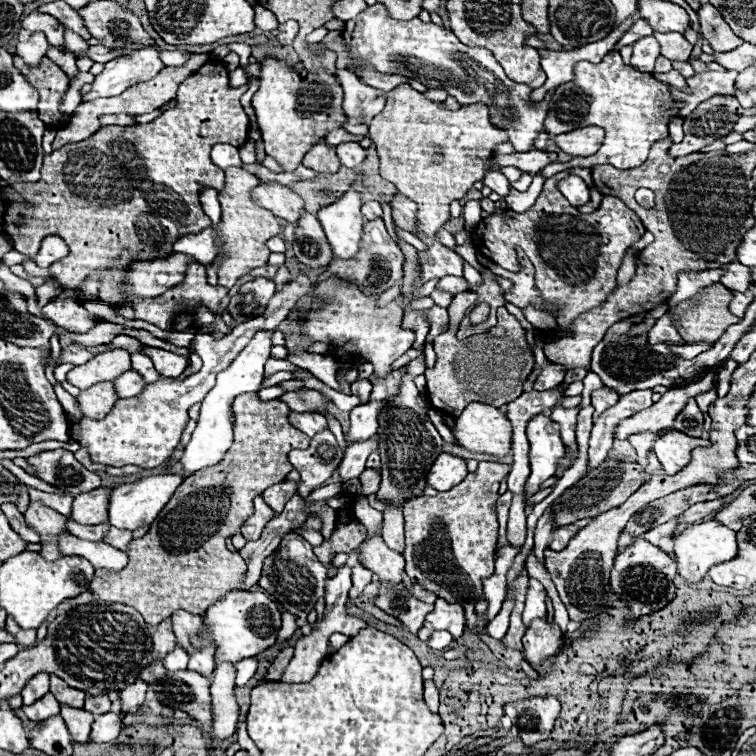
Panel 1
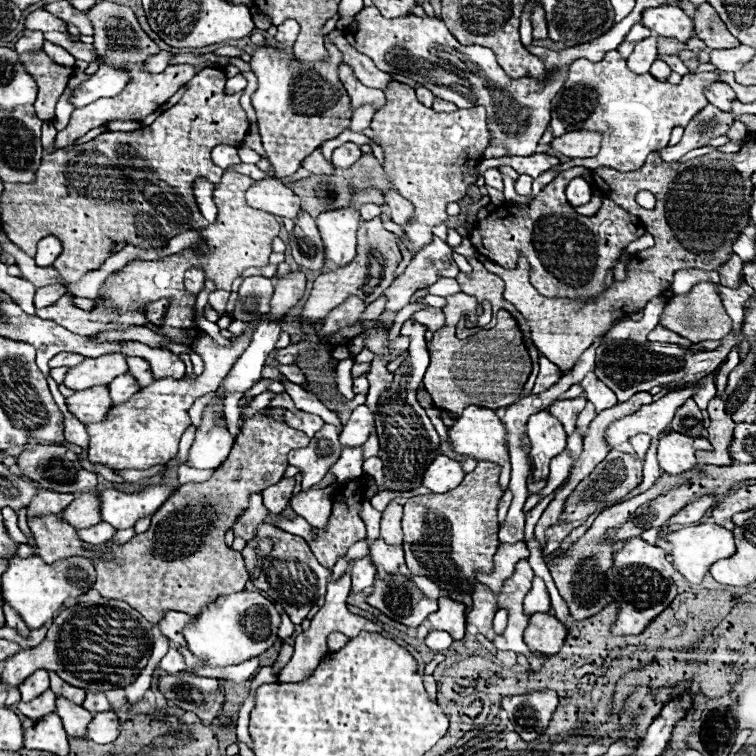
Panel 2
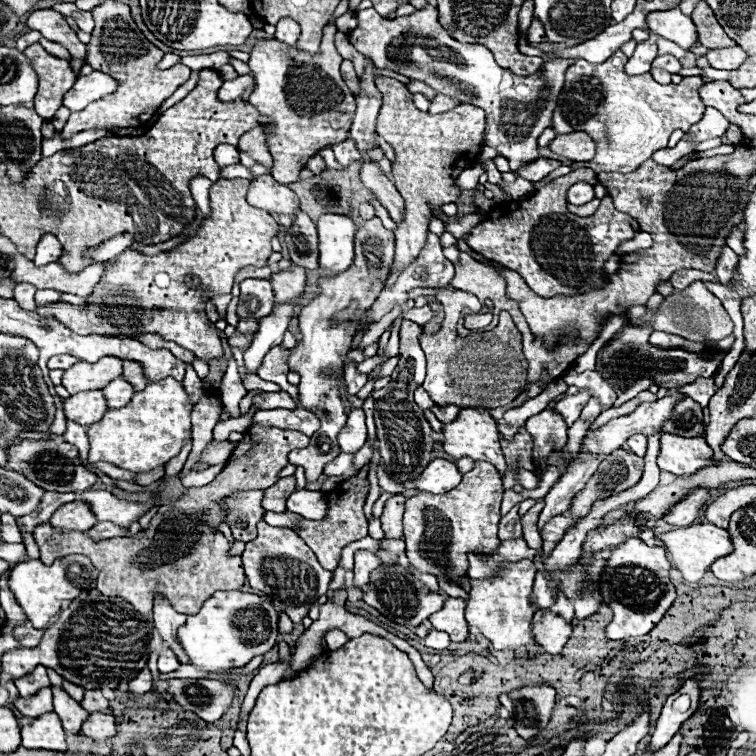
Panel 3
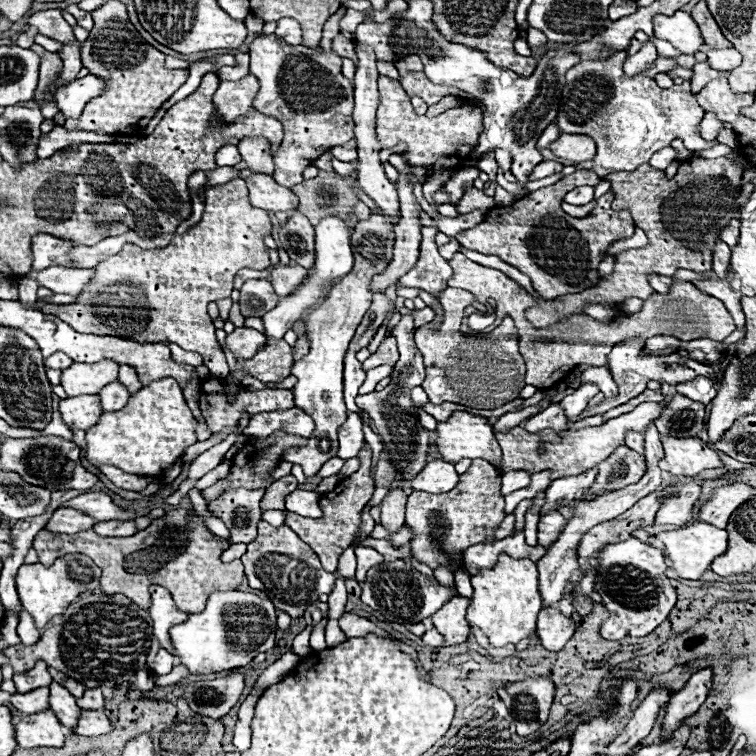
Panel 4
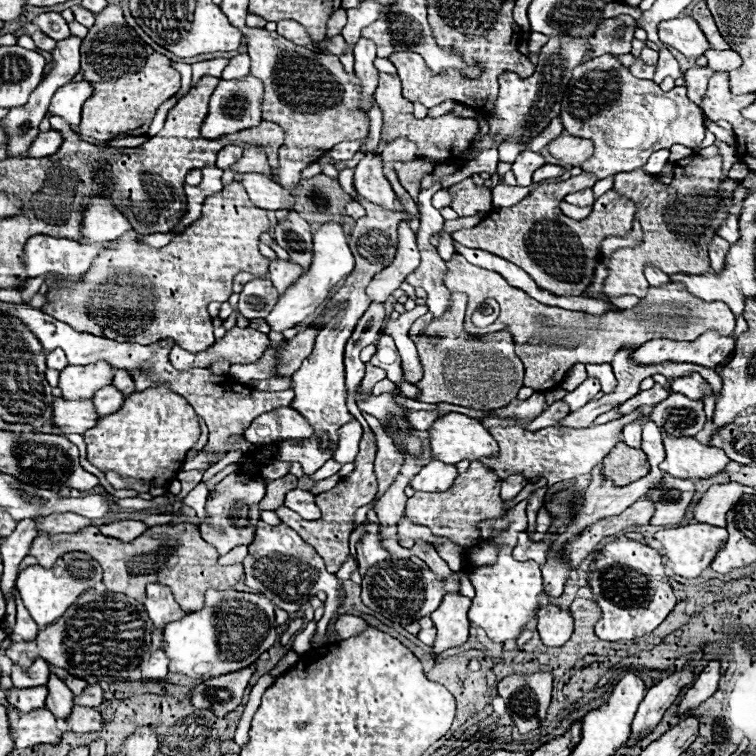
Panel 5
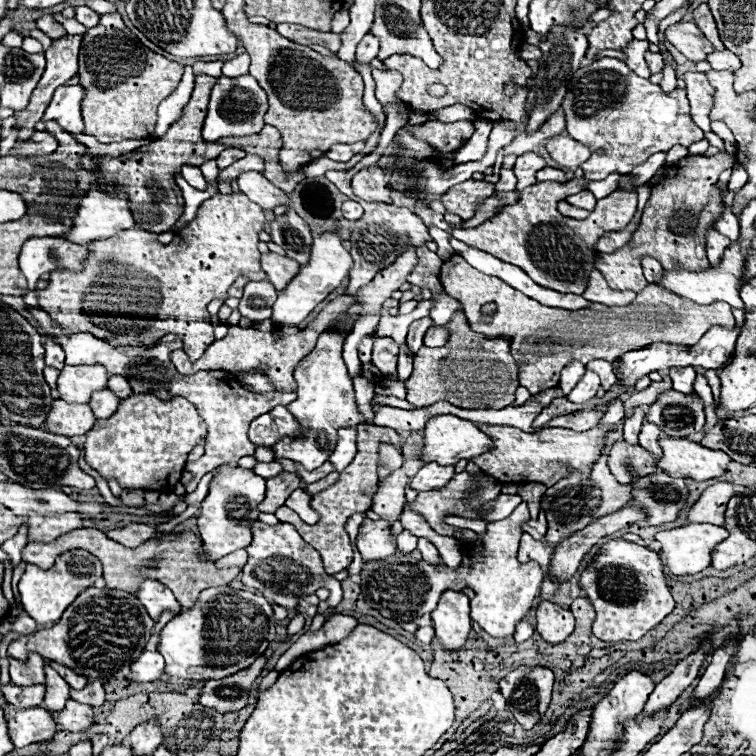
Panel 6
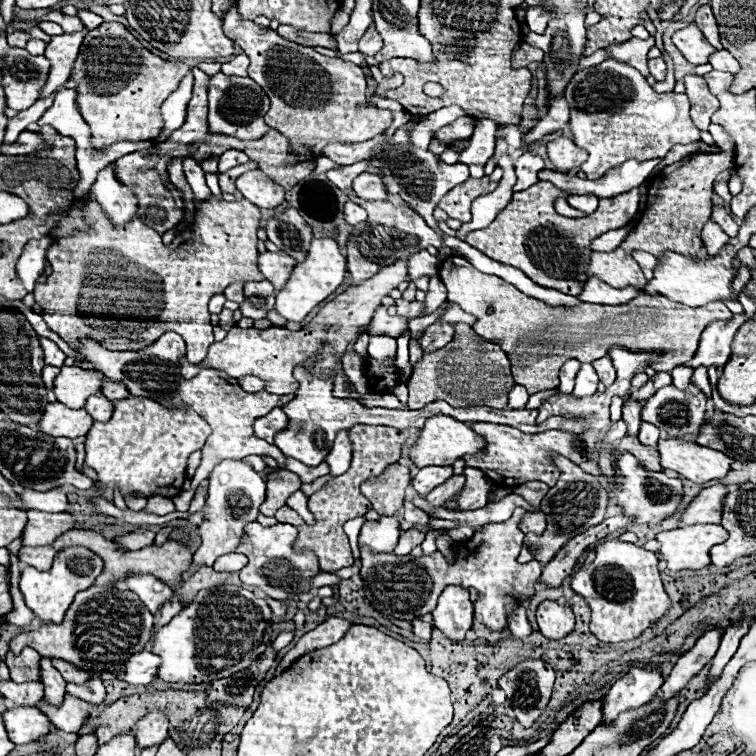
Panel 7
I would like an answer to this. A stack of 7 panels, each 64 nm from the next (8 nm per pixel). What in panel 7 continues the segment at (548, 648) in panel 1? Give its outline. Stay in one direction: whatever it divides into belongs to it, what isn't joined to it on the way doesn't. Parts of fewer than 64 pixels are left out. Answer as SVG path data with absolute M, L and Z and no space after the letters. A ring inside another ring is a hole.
M544 600L536 610L536 618L540 632L550 640L560 640L574 630L572 610L554 600Z

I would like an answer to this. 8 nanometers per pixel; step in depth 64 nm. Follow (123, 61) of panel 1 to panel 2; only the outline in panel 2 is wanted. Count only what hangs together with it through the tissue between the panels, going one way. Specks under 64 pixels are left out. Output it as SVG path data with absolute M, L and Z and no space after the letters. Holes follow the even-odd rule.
M160 50L158 54L148 56L148 60L146 60L142 66L144 66L144 70L146 70L146 72L156 74L156 72L162 72L162 70L168 66L168 60L170 60L170 58L172 58L172 54L170 54L170 52ZM102 64L96 74L92 74L82 86L78 86L78 90L74 92L72 104L76 108L80 108L80 106L86 106L98 98L116 96L128 84L128 78L130 78L130 72L126 68Z

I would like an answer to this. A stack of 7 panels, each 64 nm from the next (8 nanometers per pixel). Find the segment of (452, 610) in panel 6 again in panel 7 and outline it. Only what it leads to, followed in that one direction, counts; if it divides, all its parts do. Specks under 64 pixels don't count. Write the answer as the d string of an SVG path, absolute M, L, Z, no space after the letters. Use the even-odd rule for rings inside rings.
M448 586L434 608L434 626L452 642L462 642L466 632L472 628L472 602L466 588Z

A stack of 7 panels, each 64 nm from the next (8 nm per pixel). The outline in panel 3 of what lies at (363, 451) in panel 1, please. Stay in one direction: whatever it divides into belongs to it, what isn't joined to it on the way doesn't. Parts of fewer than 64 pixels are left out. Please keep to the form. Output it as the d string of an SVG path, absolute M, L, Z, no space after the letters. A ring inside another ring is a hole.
M340 454L338 460L332 460L330 464L326 464L324 468L324 474L328 476L338 476L338 478L350 478L350 476L356 476L358 474L358 468L354 468L354 454Z

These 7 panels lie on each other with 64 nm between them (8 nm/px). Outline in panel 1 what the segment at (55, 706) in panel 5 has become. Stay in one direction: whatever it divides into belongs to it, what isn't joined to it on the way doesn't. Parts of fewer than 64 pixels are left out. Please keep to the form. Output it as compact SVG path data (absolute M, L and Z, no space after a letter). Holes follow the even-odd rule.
M62 704L62 718L70 730L70 736L78 744L88 744L90 742L90 728L94 722L94 714L82 710L82 708L70 708Z

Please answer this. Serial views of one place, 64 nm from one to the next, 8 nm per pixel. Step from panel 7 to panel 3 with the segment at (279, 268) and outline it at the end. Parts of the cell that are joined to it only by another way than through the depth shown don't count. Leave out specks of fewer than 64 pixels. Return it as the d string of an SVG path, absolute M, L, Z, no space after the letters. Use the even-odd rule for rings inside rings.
M294 266L294 268L284 270L284 272L274 272L270 282L272 282L274 294L276 294L276 304L292 302L304 294L306 286L305 268Z

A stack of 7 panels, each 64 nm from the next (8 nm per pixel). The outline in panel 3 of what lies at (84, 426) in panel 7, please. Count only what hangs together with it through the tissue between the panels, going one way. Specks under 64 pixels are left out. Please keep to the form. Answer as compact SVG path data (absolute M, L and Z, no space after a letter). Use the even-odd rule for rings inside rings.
M88 390L88 392L78 392L70 398L64 400L64 412L68 420L74 420L82 426L90 426L106 414L106 398L102 390Z

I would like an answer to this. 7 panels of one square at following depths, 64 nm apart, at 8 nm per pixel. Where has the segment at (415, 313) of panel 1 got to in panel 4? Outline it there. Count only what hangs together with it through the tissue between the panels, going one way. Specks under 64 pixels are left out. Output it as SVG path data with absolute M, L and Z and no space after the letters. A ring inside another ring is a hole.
M411 314L403 315L402 319L392 330L392 336L398 342L398 352L400 352L400 360L394 366L394 374L392 374L392 382L380 390L380 392L370 392L366 396L356 396L356 406L360 410L366 410L370 414L370 418L374 420L378 434L382 436L382 444L384 444L384 452L388 454L390 462L396 468L396 476L398 478L414 478L428 462L428 432L426 428L418 428L418 416L414 416L414 412L418 412L418 408L412 404L410 398L410 390L414 386L420 386L424 380L424 360L422 354L418 352L416 344L414 344L414 318Z

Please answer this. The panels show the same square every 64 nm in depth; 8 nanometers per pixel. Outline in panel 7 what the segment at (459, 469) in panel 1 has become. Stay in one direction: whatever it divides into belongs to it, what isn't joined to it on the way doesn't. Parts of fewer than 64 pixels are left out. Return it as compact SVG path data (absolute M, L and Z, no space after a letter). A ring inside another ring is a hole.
M428 466L428 468L420 468L420 472L412 478L412 486L414 486L414 490L420 496L424 496L424 494L432 492L436 486L444 484L450 476L452 476L452 466Z

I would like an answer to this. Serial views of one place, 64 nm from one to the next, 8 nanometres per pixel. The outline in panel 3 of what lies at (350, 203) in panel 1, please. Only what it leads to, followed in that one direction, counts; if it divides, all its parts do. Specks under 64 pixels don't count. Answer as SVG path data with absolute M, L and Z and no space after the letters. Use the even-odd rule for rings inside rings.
M322 214L316 222L320 238L320 268L330 276L350 268L354 260L356 224L344 214Z

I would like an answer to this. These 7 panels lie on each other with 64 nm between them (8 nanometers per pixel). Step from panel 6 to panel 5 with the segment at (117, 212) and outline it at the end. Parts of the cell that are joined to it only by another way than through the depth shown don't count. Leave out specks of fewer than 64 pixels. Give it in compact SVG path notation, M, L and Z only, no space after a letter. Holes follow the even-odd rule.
M92 198L92 204L84 212L82 232L88 242L116 240L130 228L130 222L110 204L108 198Z

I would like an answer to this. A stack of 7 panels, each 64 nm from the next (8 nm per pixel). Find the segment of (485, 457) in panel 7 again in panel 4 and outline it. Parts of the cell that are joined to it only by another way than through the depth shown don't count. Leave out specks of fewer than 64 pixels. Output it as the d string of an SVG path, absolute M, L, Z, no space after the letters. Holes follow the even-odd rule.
M668 398L664 402L642 402L632 412L612 418L612 420L604 422L602 426L592 426L592 428L584 428L578 432L566 430L562 436L558 436L552 430L544 430L540 434L530 434L520 426L512 428L508 434L496 432L496 438L502 448L502 466L498 468L498 472L504 474L510 470L526 470L530 474L536 474L542 470L552 470L552 480L562 478L562 476L576 476L576 474L584 472L586 468L600 464L602 460L606 460L606 456L610 456L610 452L614 452L614 448L622 446L626 432L630 432L630 430L640 432L640 434L646 432L646 424L654 424L658 420L658 416L662 414L662 408L666 408L668 402L670 402Z

